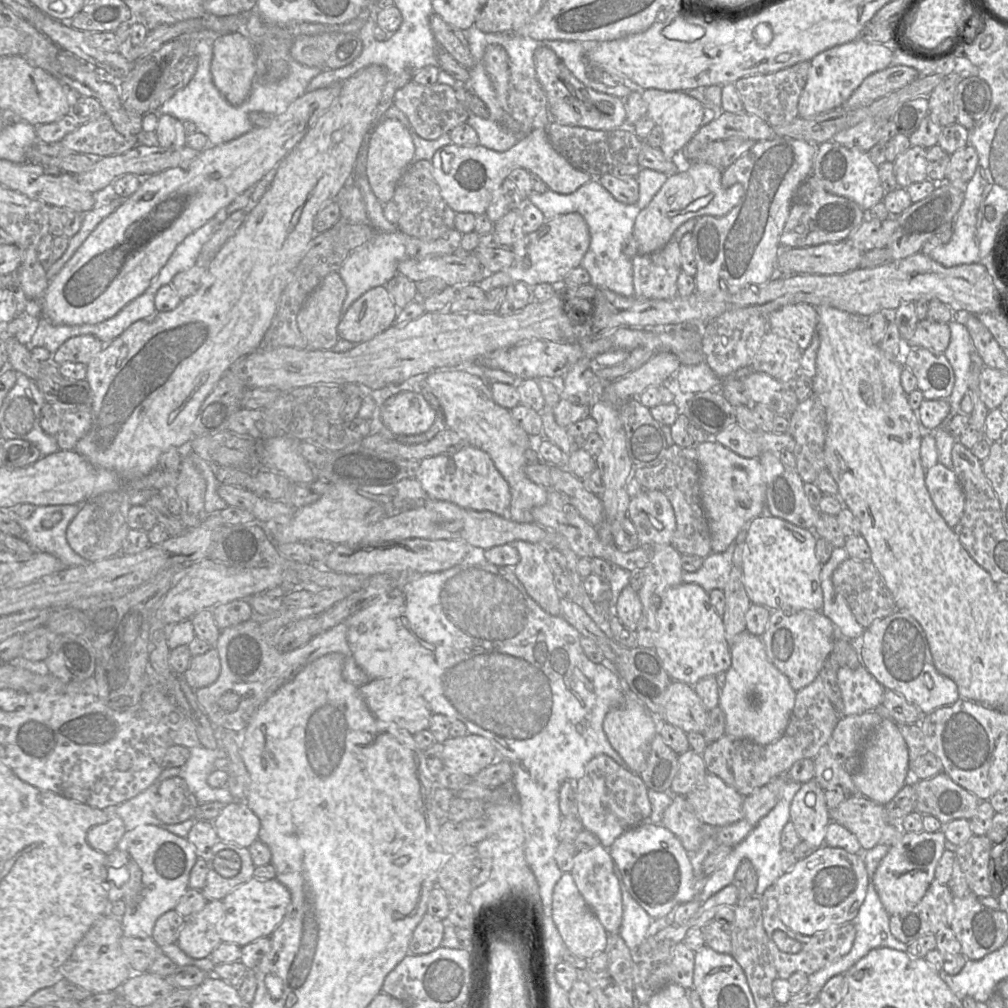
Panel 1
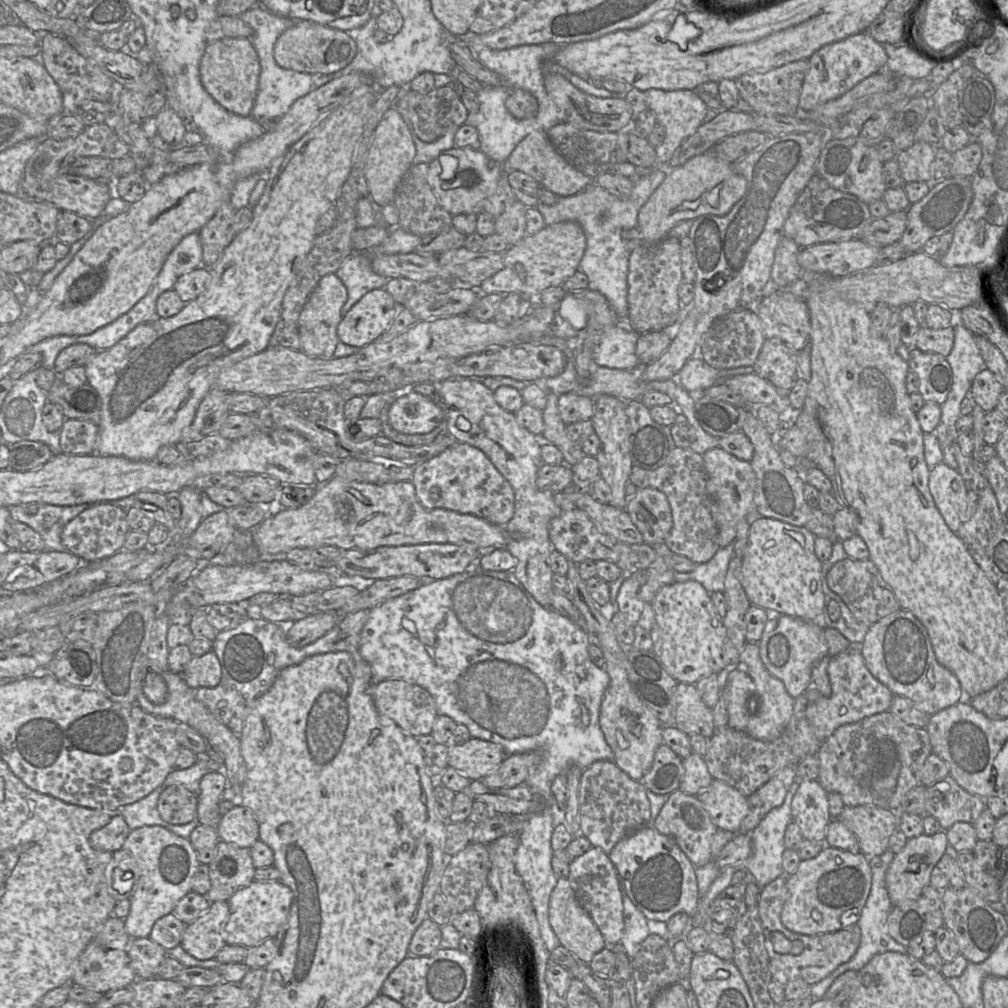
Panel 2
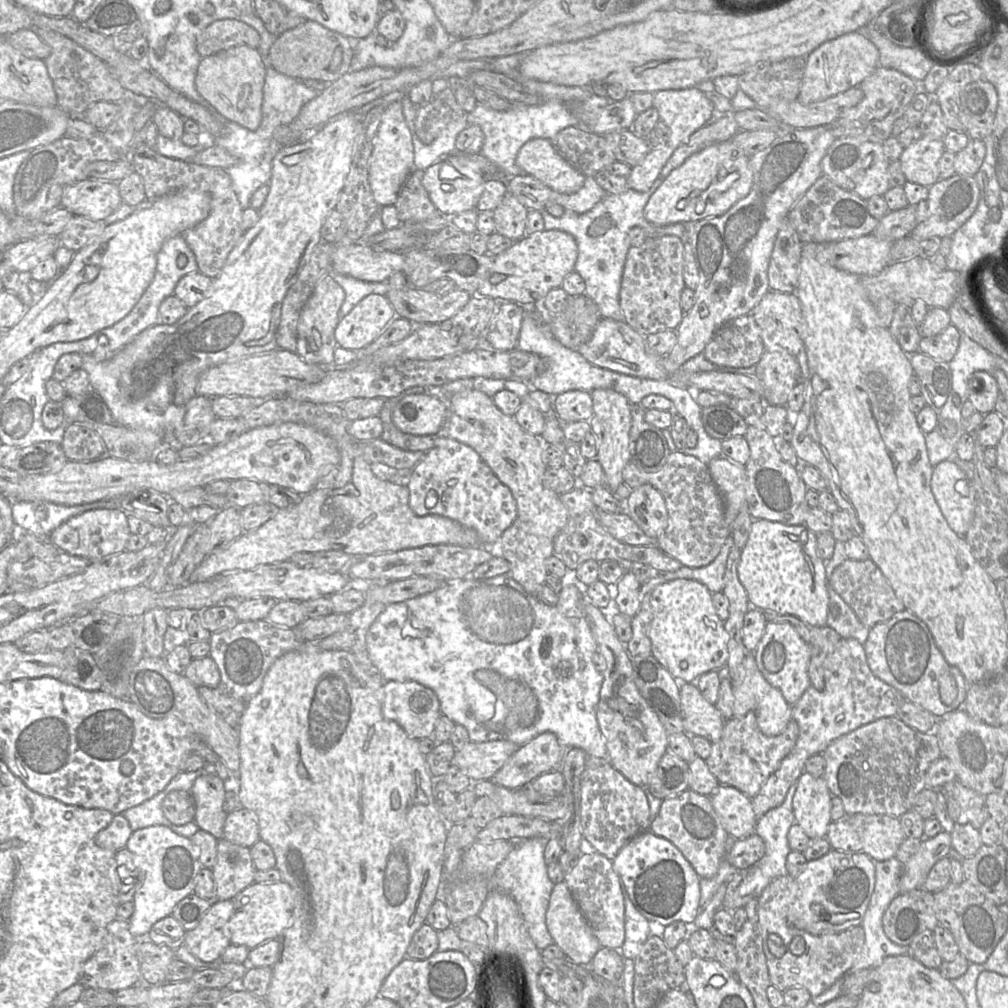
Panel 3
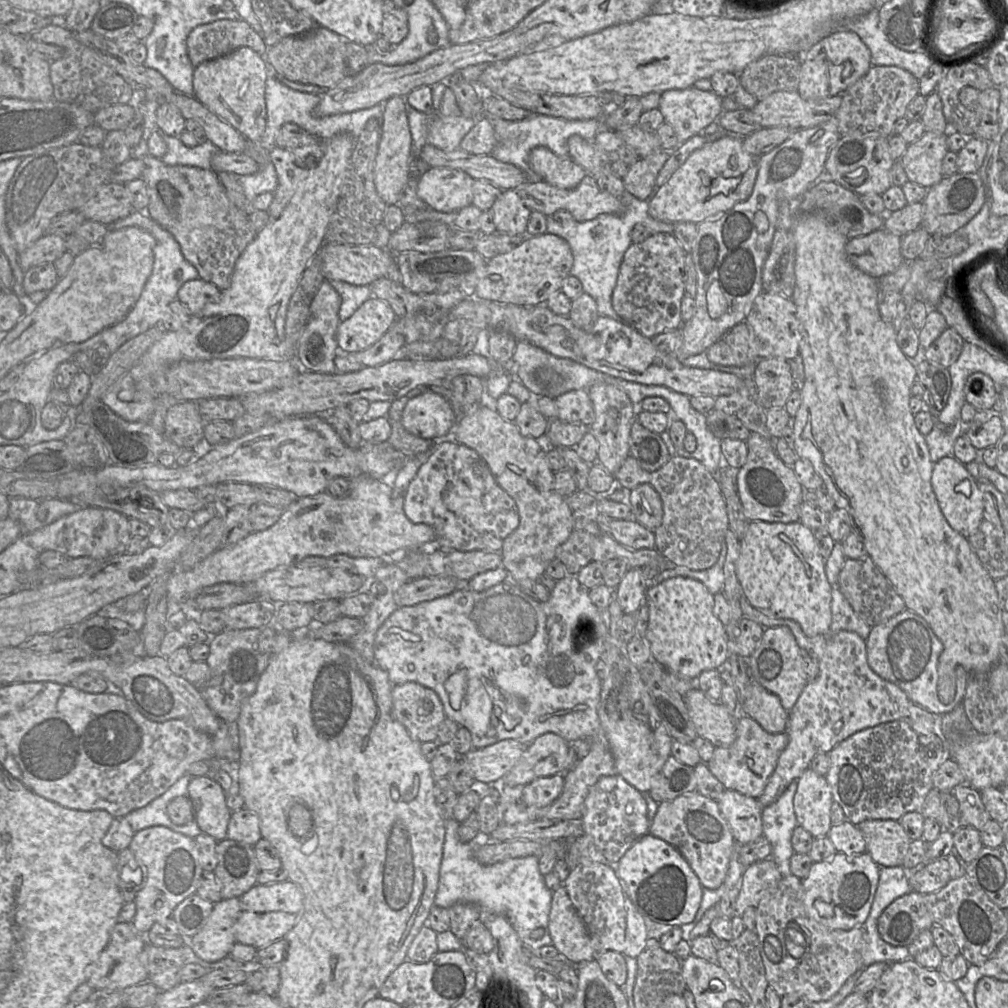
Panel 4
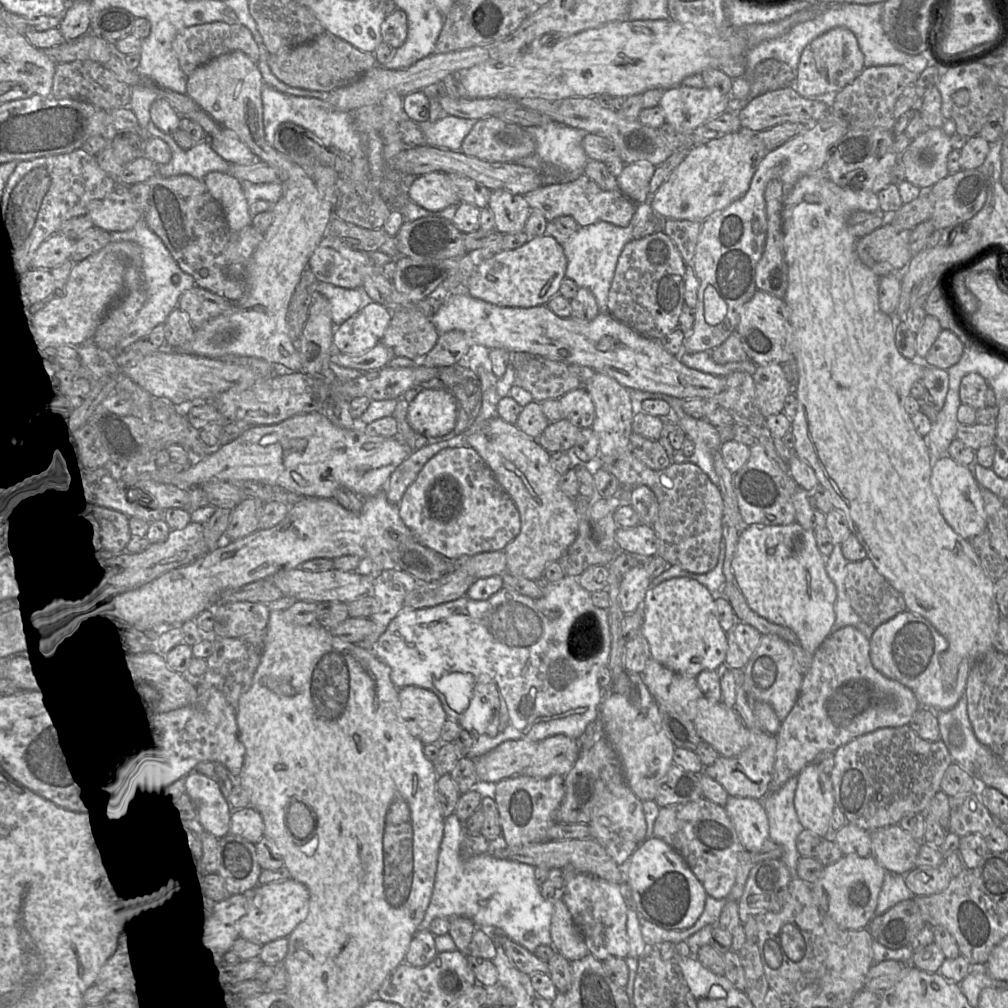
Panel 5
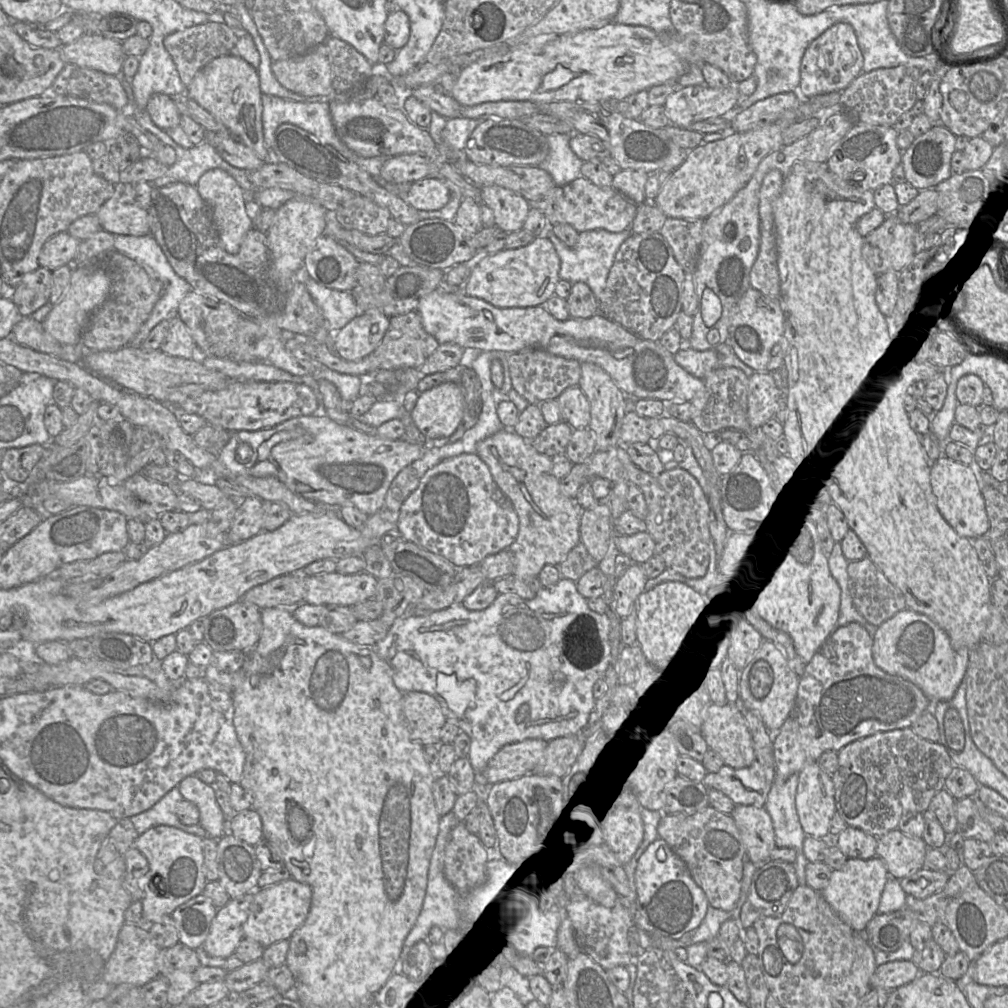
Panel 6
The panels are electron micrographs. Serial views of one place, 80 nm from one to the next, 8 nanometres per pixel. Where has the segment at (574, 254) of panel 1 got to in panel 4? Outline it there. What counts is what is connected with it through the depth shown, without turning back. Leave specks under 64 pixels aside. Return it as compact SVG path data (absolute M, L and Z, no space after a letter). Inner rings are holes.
M545 232L542 235L528 236L517 247L506 253L497 253L487 260L484 276L479 280L474 296L499 303L509 303L518 306L536 306L545 304L547 300L560 291L563 280L570 275L574 258L569 243L554 234ZM492 274L499 274L501 279L492 281Z

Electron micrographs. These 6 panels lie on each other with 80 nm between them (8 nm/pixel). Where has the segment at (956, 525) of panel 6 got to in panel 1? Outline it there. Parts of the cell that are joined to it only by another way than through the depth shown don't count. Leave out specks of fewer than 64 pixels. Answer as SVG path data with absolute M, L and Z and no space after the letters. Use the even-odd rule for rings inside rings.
M938 462L926 470L925 484L937 511L948 526L954 528L965 505L965 495L956 474Z

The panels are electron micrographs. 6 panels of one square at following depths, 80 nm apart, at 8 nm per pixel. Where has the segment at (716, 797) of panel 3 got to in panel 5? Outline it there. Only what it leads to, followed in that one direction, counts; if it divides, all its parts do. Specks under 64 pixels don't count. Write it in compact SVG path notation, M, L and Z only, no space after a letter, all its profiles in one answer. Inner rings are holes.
M729 795L724 808L749 853L769 839L769 822L762 801Z

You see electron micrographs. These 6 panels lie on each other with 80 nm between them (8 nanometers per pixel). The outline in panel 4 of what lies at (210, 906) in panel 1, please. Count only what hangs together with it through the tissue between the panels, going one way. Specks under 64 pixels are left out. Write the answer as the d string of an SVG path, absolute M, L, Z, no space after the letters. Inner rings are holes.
M239 898L223 899L214 903L202 929L187 943L193 952L209 963L216 963L227 956L235 944L233 925L240 911Z

